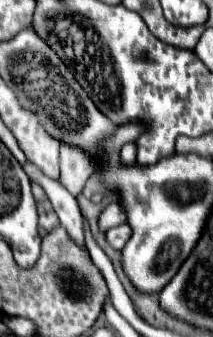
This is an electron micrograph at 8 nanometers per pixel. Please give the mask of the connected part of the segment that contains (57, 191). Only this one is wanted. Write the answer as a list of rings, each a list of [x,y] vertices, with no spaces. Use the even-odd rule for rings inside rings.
[[[32,163],[24,165],[24,171],[28,173],[28,177],[36,183],[40,183],[54,207],[54,211],[58,213],[60,225],[72,235],[72,241],[76,241],[76,245],[80,245],[86,251],[86,241],[84,241],[84,217],[80,213],[78,201],[64,189],[60,187],[54,179],[42,175]]]

